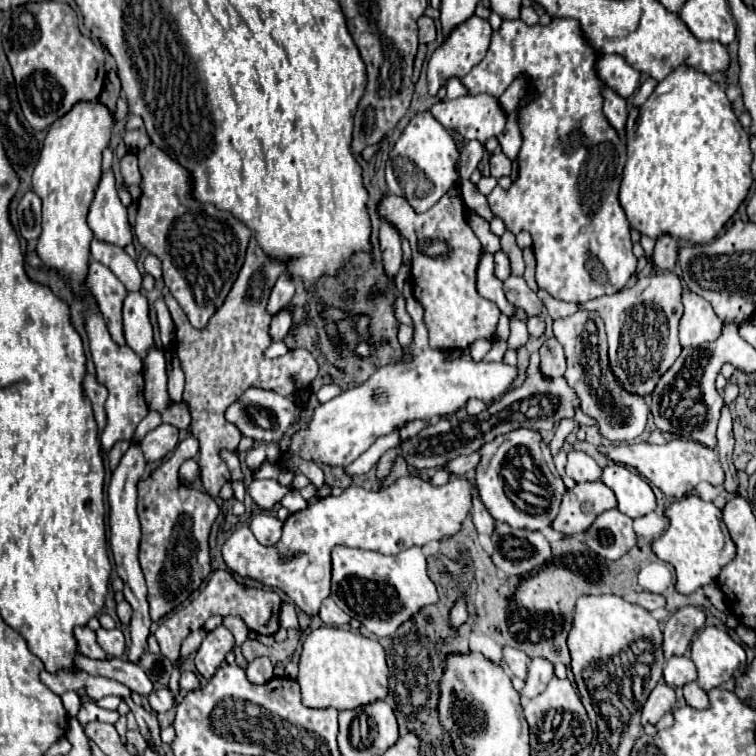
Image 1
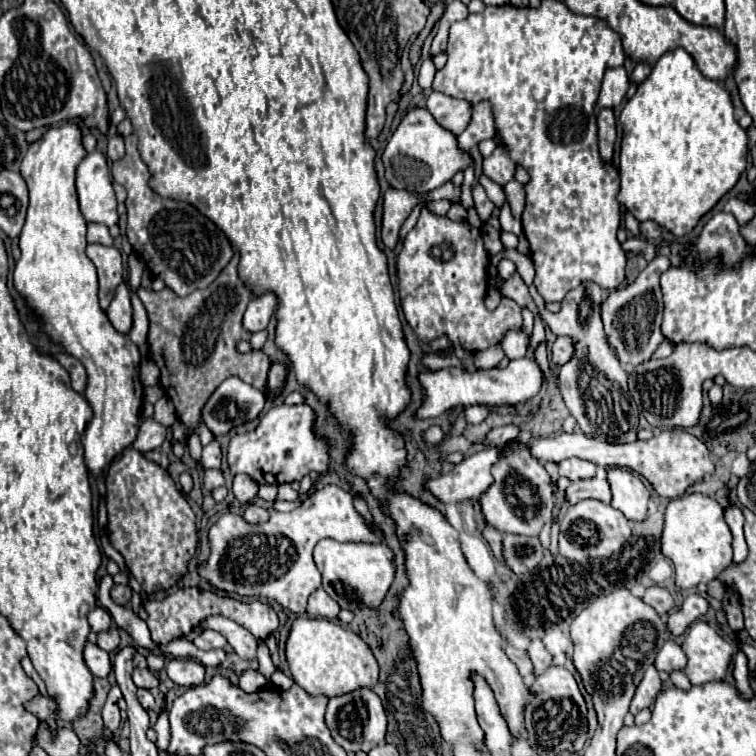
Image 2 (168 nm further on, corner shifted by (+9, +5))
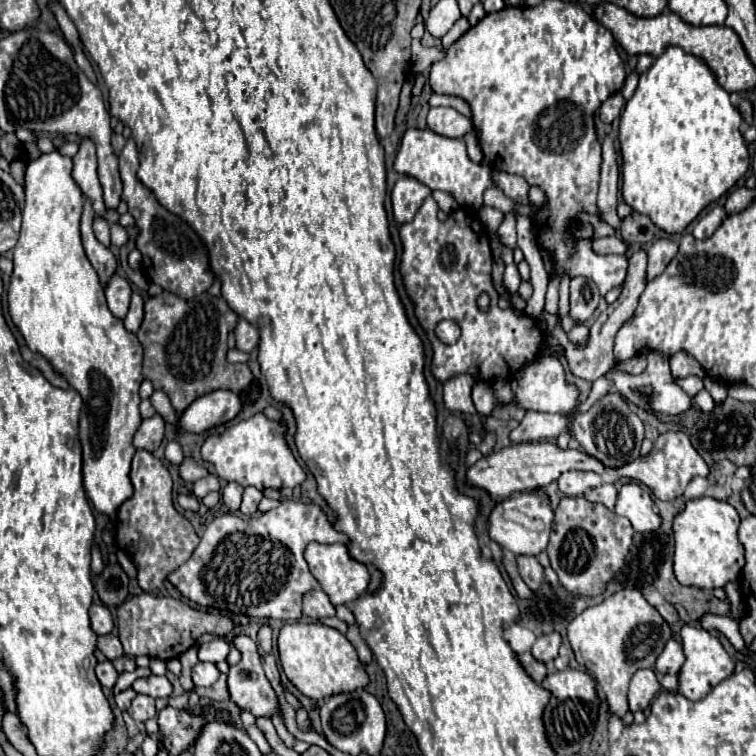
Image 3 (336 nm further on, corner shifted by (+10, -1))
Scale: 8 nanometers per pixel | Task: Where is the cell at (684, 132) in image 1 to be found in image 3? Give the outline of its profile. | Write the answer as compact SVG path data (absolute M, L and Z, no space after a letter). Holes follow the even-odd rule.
M669 46L659 58L653 60L651 68L639 76L639 84L635 88L635 94L633 98L625 104L625 110L621 112L621 126L619 126L619 142L621 142L621 154L623 154L623 168L621 168L621 174L623 174L623 184L621 184L621 192L623 192L623 200L637 212L641 214L647 214L661 230L665 230L667 234L677 234L677 232L683 232L687 228L687 224L691 220L697 218L697 214L713 200L717 200L719 196L723 196L749 168L749 152L747 152L747 146L745 146L745 140L739 132L739 126L741 126L743 118L739 114L739 110L731 104L729 100L729 92L725 92L723 86L719 86L713 70L697 56L693 54L687 54L683 48L679 46Z

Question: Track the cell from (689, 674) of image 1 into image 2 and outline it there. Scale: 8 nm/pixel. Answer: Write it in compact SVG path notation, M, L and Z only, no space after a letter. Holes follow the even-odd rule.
M668 640L662 646L662 650L656 654L654 666L658 672L668 672L668 674L672 674L674 670L684 670L686 654L682 652L682 648L674 640Z

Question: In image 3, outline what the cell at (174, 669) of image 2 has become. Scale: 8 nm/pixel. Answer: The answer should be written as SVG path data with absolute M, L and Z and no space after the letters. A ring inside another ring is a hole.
M197 662L197 664L193 666L191 676L193 676L195 686L211 686L213 682L217 682L219 670L217 670L215 664L209 664L209 662Z

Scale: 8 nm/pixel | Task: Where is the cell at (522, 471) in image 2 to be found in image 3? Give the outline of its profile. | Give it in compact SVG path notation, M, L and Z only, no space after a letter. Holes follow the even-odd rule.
M533 490L519 492L495 506L495 510L489 516L489 536L501 548L511 550L519 556L539 556L547 548L551 522L553 522L553 510L547 496L539 498Z

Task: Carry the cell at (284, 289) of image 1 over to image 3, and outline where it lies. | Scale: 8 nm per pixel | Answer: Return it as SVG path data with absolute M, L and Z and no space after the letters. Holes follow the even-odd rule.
M247 320L237 322L235 336L237 336L237 350L241 352L251 352L259 344L259 330Z

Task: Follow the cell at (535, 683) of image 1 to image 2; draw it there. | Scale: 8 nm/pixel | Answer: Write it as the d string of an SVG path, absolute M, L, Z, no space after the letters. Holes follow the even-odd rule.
M532 640L528 646L528 656L534 664L534 676L540 676L544 670L548 670L552 666L552 656L550 652L544 648L544 644L540 640Z

